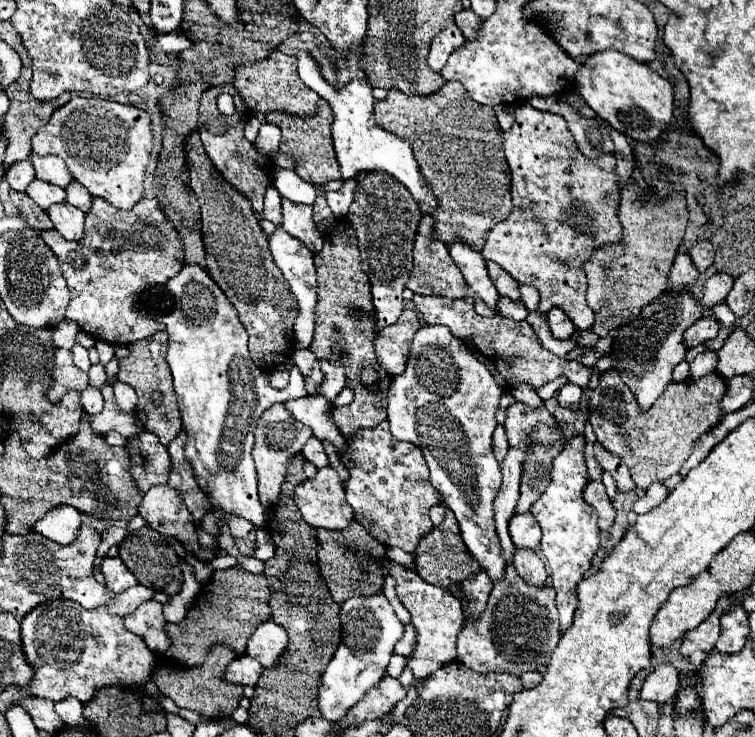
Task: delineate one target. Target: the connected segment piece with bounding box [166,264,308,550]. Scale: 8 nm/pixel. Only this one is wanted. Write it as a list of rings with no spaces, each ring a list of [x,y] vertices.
[[[182,266],[178,276],[168,280],[168,290],[174,296],[174,310],[166,314],[170,336],[168,364],[174,376],[182,430],[188,436],[184,454],[192,470],[200,470],[202,476],[196,482],[212,504],[212,512],[196,526],[196,534],[200,546],[212,550],[220,536],[218,522],[228,524],[226,514],[240,516],[258,530],[266,530],[270,520],[274,520],[274,512],[258,498],[258,478],[250,456],[254,444],[252,430],[266,408],[276,402],[306,396],[308,392],[298,369],[290,369],[289,384],[284,390],[270,386],[270,380],[266,380],[250,358],[248,334],[234,306],[202,266]]]

